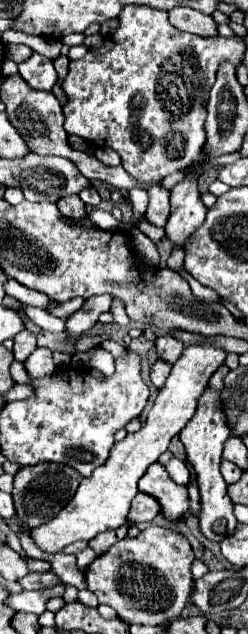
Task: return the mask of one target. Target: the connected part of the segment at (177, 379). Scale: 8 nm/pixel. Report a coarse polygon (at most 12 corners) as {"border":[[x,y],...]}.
{"border":[[186,346],[140,432],[30,530],[58,554],[126,524],[138,480],[194,416],[226,352]]}

